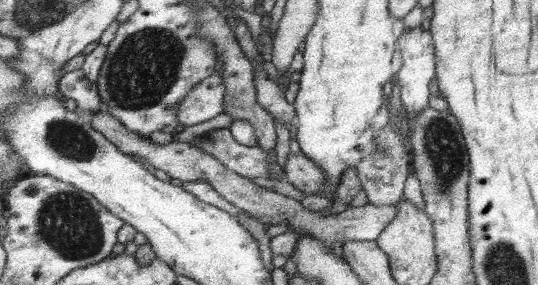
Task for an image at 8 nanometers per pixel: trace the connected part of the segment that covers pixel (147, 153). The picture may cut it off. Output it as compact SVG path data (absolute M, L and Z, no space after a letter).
M107 109L100 113L88 113L87 115L93 128L104 133L113 144L116 144L124 153L139 155L151 166L164 171L169 177L177 178L181 182L205 181L213 185L231 204L238 206L251 217L256 218L265 226L288 224L288 230L300 230L308 232L315 238L320 238L328 246L341 245L344 240L376 241L381 233L397 218L399 209L396 204L387 206L375 206L368 202L365 190L361 190L353 200L350 208L336 215L317 214L317 211L308 209L300 200L279 194L266 187L258 186L250 178L241 176L225 167L221 160L207 154L204 150L193 146L190 142L173 139L165 145L157 145L148 137L131 132L113 113Z

